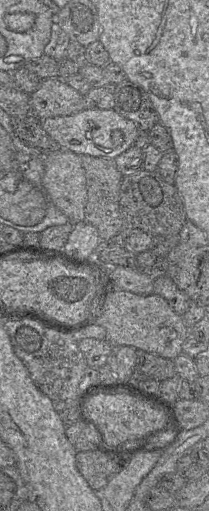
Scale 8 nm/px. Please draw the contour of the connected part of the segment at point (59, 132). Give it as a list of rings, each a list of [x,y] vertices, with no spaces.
[[[85,108],[67,116],[40,119],[43,129],[60,148],[79,155],[90,155],[115,159],[132,146],[139,129],[133,121],[123,117],[114,109]]]

